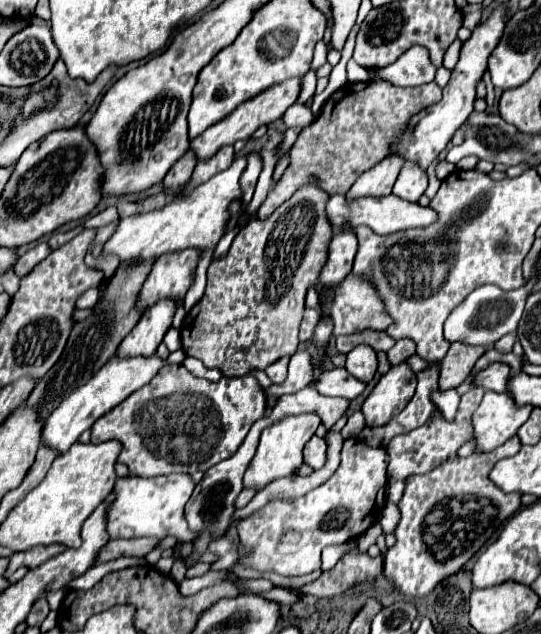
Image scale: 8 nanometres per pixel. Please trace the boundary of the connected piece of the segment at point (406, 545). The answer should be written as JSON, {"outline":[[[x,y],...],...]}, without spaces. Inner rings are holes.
{"outline":[[[519,436],[509,438],[489,454],[473,452],[467,458],[451,458],[423,476],[405,478],[403,498],[399,500],[401,520],[397,524],[395,544],[385,554],[385,576],[393,590],[405,600],[423,598],[433,592],[441,578],[461,570],[495,530],[521,508],[521,494],[505,494],[489,482],[489,470],[495,462],[521,450]]]}

